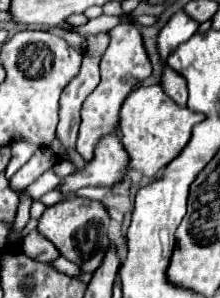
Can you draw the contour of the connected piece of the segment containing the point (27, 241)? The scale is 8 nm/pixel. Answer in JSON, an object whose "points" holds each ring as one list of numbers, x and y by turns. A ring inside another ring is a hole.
{"points":[[31,231,31,233,23,239,21,251,23,251,27,257,31,257,31,259,35,259,35,261,43,261,43,263,53,261,55,257,59,257,57,247,55,247,49,239,45,239,39,231]]}

